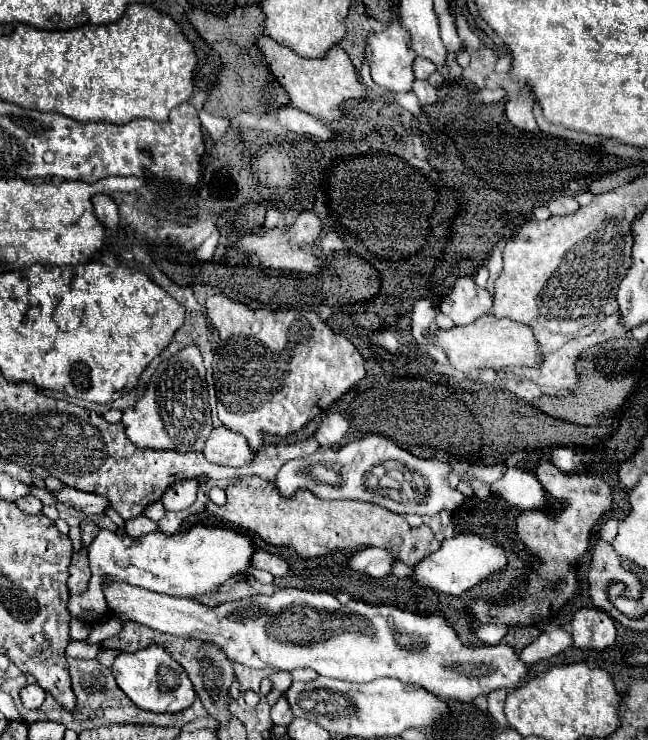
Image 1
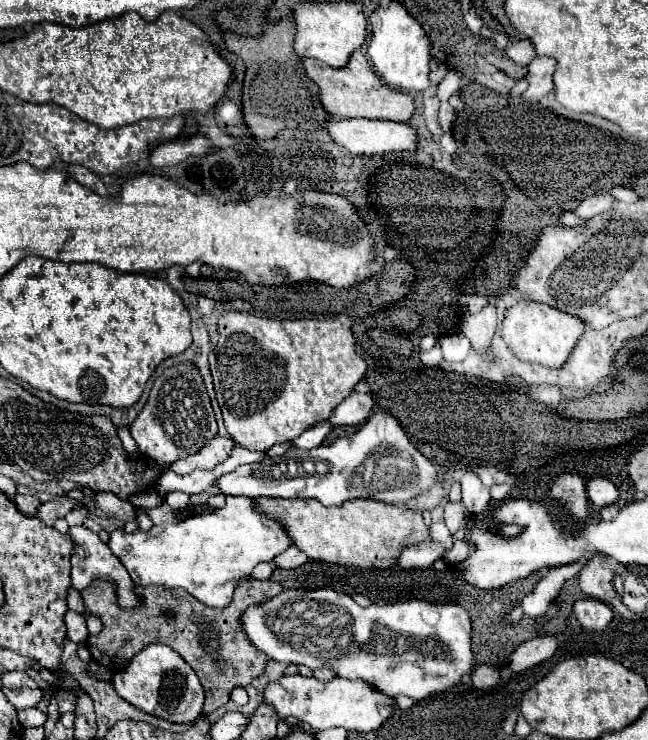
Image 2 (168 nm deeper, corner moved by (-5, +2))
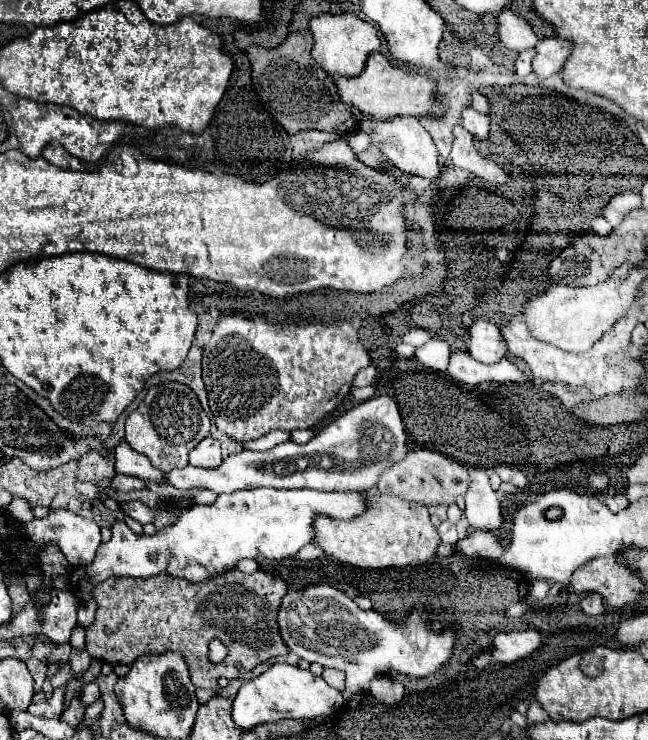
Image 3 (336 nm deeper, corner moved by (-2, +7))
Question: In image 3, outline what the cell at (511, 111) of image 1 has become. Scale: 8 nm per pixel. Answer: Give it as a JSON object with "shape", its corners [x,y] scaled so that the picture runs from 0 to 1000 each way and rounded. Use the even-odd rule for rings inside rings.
{"shape":[[[847,50],[832,55],[826,64],[826,77],[819,82],[823,99],[832,107],[844,107],[847,101],[856,101],[860,96],[869,93],[869,85],[878,77],[878,72],[881,72],[881,61],[872,53]]]}

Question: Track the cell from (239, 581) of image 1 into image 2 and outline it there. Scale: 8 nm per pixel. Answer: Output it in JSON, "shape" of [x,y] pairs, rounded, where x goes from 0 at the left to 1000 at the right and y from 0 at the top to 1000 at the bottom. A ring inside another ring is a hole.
{"shape":[[[377,781],[364,789],[358,814],[349,822],[321,822],[306,811],[296,811],[284,797],[265,797],[253,792],[207,792],[216,819],[194,824],[182,819],[179,792],[170,786],[145,784],[127,797],[133,830],[145,830],[157,838],[157,854],[136,862],[136,878],[148,895],[173,908],[185,908],[198,895],[222,878],[228,870],[244,868],[269,876],[306,911],[318,938],[312,962],[316,966],[355,946],[355,932],[364,927],[383,927],[389,916],[398,916],[414,895],[414,886],[401,881],[380,859],[370,843],[370,832],[389,816],[404,816],[435,800],[435,792],[423,784]]]}

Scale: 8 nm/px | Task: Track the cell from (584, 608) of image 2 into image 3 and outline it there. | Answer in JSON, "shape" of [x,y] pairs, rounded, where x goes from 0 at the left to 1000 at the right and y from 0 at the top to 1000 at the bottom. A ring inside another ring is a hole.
{"shape":[[[906,801],[900,809],[897,809],[897,826],[903,828],[903,831],[927,831],[931,826],[934,826],[934,820],[931,820],[931,809],[927,809],[927,804],[921,804],[921,801]]]}

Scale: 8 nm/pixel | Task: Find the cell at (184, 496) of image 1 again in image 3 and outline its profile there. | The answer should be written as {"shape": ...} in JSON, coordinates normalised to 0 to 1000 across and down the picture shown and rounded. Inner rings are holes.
{"shape":[[[187,596],[177,604],[177,636],[190,642],[215,645],[239,655],[255,655],[255,639],[236,631],[233,623],[224,615],[211,612],[196,596]]]}

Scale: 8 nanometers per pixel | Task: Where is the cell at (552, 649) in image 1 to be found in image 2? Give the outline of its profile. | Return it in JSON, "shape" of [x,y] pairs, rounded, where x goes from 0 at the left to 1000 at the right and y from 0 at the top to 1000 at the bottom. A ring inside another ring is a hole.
{"shape":[[[827,859],[821,865],[806,868],[787,886],[787,905],[806,908],[827,897],[843,895],[861,876],[861,868],[855,859]]]}

